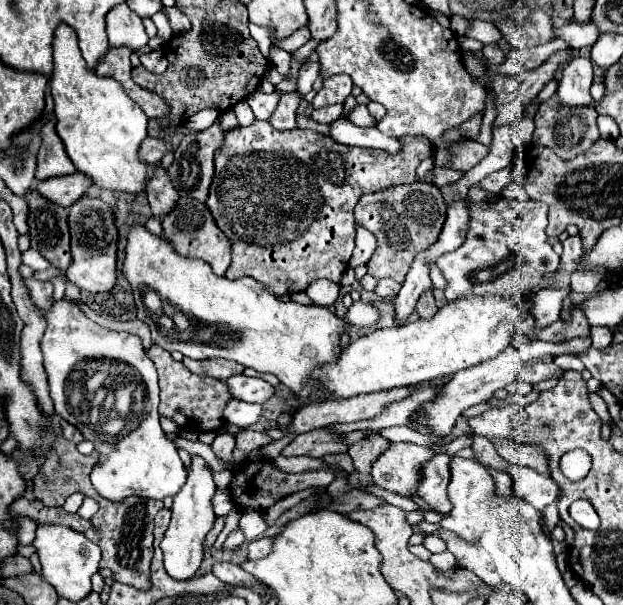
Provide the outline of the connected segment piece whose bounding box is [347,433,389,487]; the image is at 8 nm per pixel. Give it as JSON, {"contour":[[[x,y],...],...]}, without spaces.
{"contour":[[[371,433],[349,447],[347,453],[351,455],[357,469],[357,473],[353,473],[349,479],[349,487],[371,483],[371,465],[377,459],[377,455],[387,449],[387,445],[387,439],[383,439],[379,433]]]}

